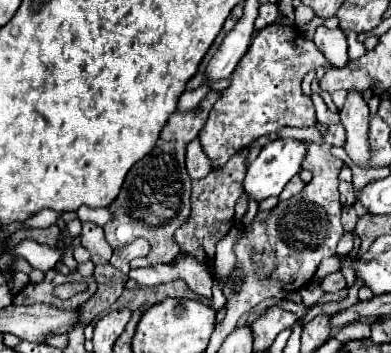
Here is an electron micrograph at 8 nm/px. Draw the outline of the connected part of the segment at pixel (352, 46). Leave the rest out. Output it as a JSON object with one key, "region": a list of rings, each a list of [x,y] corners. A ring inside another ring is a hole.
{"region":[[[345,32],[345,36],[347,36],[347,42],[349,42],[350,60],[361,58],[361,56],[365,54],[365,46],[357,40],[357,34],[353,34],[353,32]]]}

